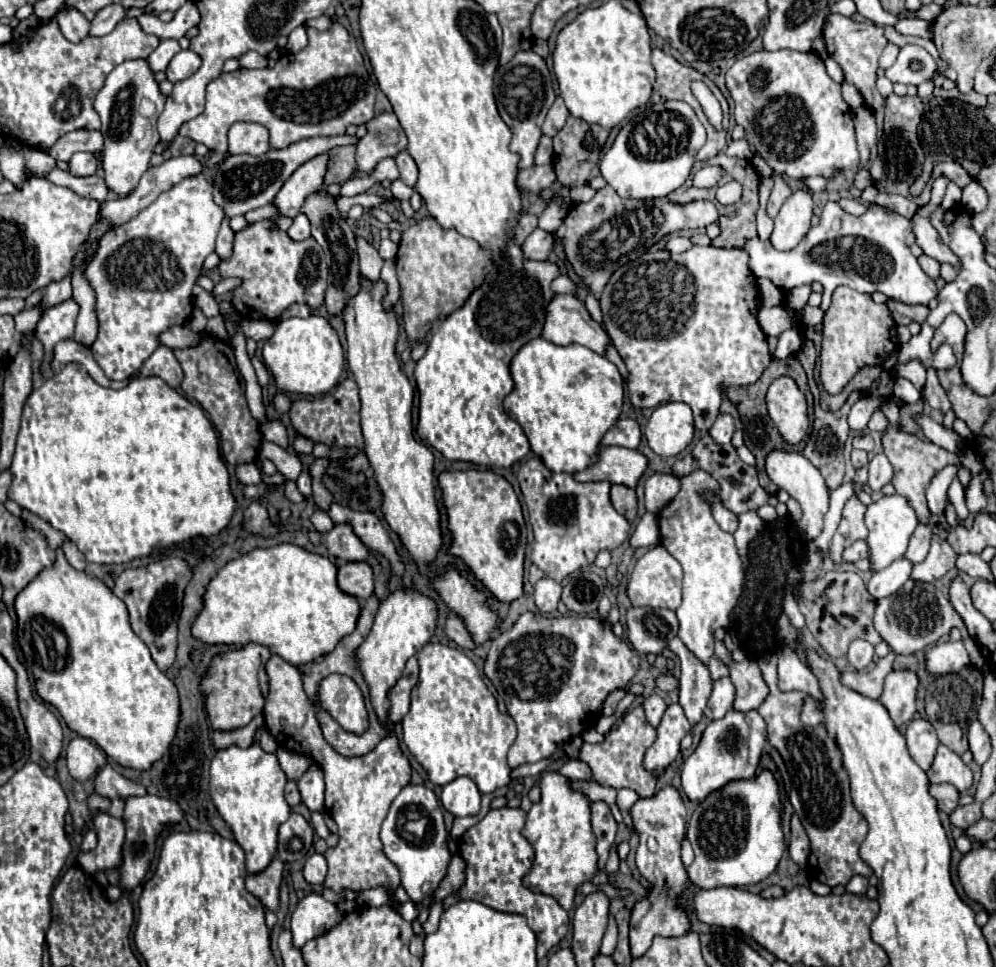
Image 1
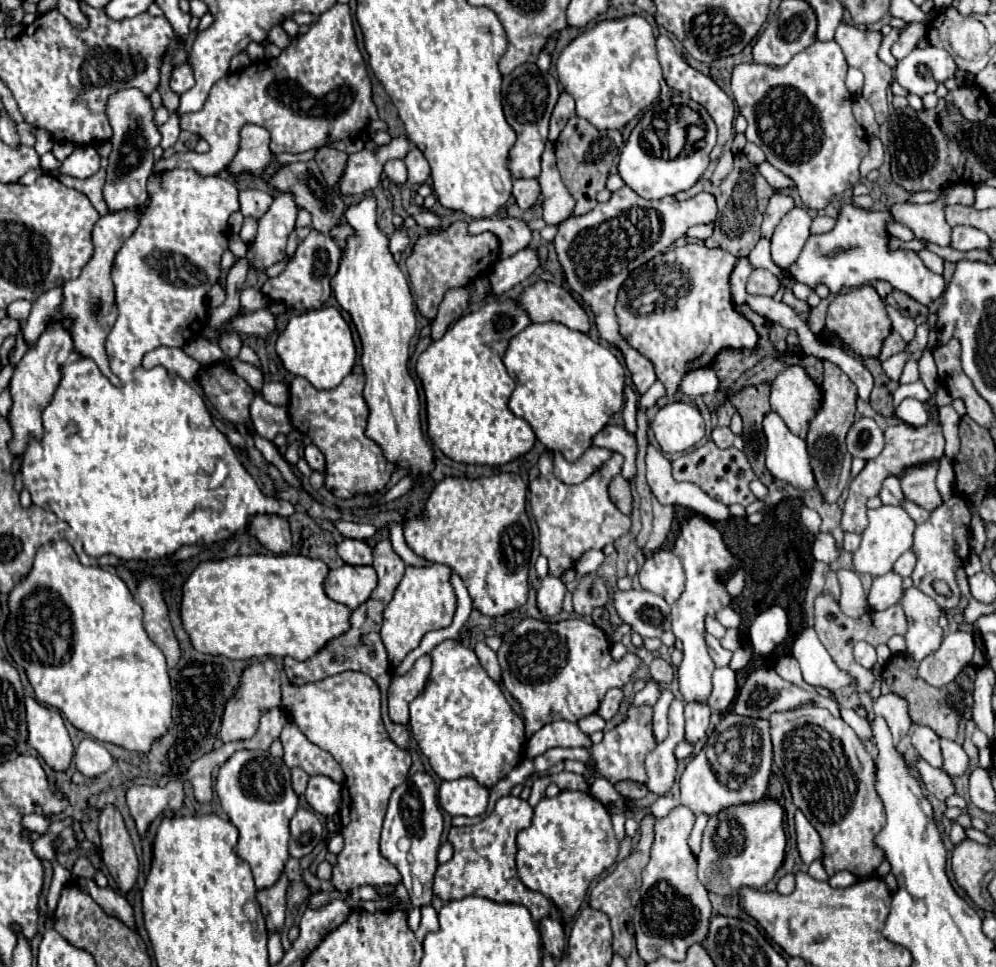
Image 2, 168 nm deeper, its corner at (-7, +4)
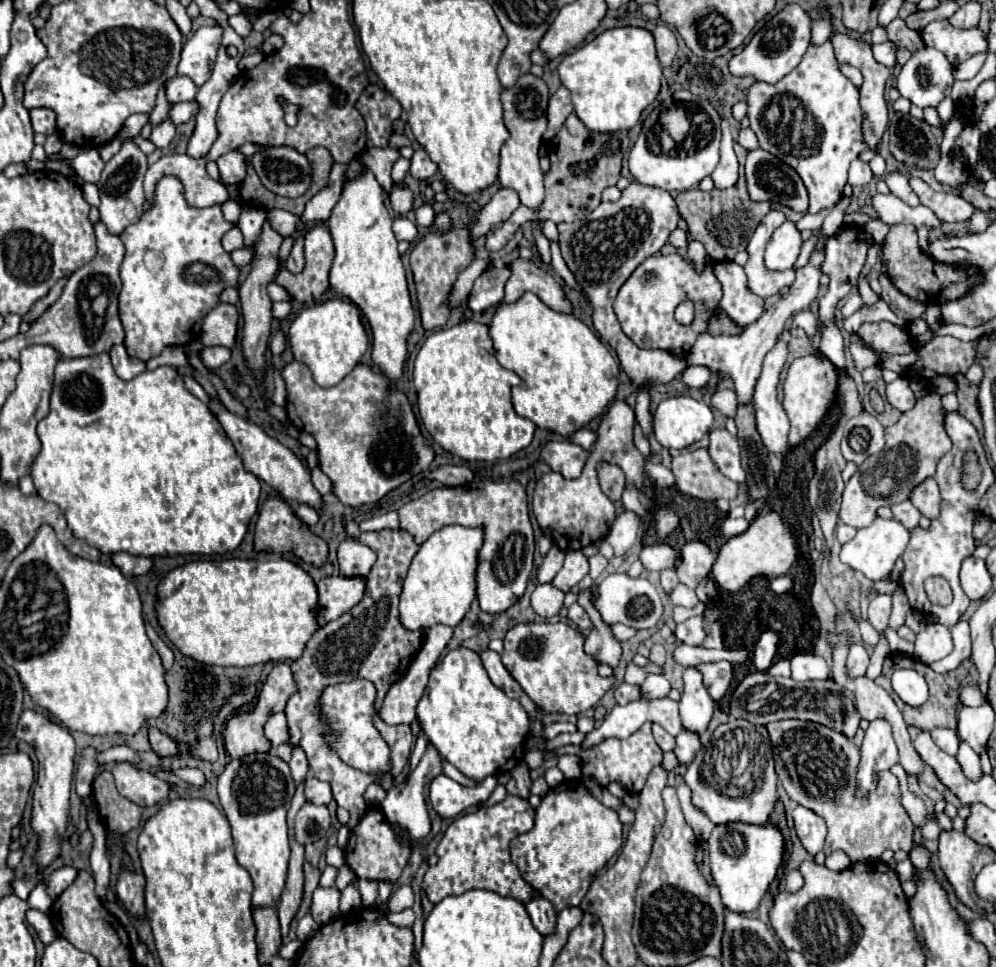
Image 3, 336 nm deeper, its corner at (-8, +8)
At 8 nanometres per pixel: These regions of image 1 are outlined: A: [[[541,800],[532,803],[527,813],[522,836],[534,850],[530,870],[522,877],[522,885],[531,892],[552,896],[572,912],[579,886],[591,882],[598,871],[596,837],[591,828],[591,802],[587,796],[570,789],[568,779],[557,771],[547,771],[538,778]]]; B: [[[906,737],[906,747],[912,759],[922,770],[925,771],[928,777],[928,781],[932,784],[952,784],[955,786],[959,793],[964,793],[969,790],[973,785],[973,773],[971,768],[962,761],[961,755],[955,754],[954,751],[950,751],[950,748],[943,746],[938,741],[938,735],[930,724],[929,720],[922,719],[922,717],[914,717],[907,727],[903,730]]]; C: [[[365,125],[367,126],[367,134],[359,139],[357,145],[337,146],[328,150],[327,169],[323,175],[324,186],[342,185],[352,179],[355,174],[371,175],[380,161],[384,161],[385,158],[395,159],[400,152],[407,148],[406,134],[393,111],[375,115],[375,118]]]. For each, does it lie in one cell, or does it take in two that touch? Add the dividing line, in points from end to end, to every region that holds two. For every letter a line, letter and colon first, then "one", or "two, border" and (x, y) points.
A: one
B: two, border (941, 743), (937, 746), (932, 763), (927, 771)
C: two, border (356, 145), (354, 166), (357, 173)

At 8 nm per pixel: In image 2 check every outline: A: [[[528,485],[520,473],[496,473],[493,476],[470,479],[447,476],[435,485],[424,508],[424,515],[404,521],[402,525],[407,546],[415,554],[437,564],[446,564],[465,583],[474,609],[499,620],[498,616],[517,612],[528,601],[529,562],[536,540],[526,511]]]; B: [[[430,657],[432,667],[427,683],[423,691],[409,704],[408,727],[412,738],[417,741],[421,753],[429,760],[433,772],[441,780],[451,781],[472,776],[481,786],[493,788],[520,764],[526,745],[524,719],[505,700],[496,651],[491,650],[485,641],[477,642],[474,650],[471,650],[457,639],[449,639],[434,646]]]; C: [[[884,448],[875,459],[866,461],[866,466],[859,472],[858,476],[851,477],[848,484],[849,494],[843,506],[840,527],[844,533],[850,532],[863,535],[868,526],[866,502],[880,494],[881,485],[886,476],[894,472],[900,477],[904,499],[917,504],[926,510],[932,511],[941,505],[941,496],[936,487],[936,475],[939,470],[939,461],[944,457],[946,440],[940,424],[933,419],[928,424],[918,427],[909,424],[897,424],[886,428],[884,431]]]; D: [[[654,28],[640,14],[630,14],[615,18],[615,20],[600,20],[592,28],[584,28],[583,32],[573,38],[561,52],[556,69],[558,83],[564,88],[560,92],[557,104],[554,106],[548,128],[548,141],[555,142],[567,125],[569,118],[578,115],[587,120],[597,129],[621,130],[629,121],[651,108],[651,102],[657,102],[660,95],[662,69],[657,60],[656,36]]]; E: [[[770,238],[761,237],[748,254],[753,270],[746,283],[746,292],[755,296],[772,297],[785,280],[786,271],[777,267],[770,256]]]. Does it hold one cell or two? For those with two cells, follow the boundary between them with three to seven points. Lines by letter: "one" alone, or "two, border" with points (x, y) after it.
A: one
B: two, border (474, 650), (481, 666), (500, 683)
C: two, border (939, 460), (931, 459), (916, 463), (908, 466), (898, 475)
D: two, border (564, 91), (574, 100), (576, 114)
E: two, border (754, 269), (757, 266), (766, 268), (781, 281)

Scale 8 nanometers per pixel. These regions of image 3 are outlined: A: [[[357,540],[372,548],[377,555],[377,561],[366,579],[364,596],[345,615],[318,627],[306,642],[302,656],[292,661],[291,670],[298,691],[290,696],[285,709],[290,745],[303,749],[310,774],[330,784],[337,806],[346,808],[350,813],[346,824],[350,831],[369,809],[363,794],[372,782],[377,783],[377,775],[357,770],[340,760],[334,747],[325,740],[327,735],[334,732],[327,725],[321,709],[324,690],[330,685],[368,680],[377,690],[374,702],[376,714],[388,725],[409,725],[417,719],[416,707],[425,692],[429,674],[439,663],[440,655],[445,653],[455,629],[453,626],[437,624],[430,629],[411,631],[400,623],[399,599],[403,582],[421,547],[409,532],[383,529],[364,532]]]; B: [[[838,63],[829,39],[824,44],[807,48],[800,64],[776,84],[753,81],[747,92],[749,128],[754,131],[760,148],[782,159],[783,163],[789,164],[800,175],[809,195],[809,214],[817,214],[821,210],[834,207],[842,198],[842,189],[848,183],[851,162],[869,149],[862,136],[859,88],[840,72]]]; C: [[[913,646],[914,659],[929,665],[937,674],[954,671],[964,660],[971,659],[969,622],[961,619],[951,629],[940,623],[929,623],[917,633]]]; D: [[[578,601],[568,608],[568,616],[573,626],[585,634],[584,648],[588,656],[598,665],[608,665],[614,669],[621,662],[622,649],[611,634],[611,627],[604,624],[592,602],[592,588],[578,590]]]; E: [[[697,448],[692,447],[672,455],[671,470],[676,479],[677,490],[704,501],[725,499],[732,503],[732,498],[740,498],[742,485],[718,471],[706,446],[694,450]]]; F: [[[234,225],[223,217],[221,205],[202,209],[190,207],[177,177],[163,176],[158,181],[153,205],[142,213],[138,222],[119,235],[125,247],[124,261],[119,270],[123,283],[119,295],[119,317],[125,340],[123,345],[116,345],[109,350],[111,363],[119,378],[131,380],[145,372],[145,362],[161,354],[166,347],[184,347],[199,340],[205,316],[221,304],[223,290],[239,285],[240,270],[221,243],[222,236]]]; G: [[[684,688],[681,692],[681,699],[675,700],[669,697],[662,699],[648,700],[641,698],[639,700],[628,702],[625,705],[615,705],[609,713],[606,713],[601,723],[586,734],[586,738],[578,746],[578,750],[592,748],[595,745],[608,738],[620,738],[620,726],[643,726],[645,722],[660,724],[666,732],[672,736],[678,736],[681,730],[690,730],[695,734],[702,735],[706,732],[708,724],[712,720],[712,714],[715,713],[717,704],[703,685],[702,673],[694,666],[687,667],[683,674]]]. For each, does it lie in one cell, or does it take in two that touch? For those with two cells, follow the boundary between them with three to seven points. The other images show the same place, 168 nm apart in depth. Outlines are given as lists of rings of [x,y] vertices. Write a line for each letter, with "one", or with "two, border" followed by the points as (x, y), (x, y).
A: two, border (427, 629), (420, 643), (419, 650), (414, 655), (407, 670), (387, 690), (377, 712)
B: one
C: two, border (951, 629), (952, 649), (940, 659), (928, 664)
D: two, border (576, 603), (585, 610), (592, 624), (590, 631), (585, 634)
E: one
F: two, border (124, 345), (129, 355), (138, 357), (144, 362)
G: two, border (678, 700), (678, 712), (683, 729)

